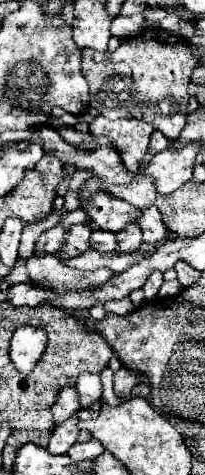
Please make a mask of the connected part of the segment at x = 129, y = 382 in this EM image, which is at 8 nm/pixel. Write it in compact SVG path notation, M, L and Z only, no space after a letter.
M121 367L121 369L115 373L115 395L117 395L117 397L127 397L127 395L131 393L131 389L133 389L139 381L143 381L143 379L145 379L143 375L127 371L127 369Z

